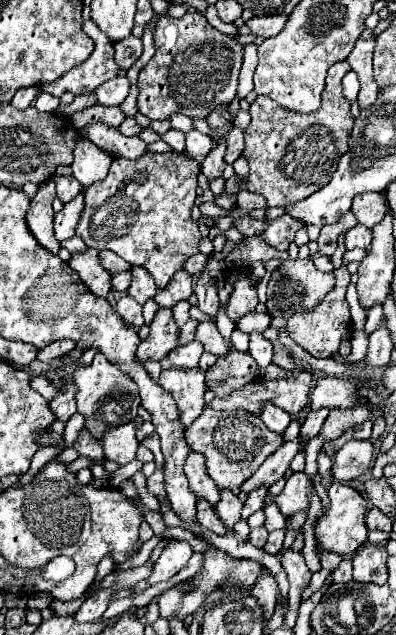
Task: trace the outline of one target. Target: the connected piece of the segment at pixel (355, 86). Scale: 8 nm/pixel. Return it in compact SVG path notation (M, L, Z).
M358 78L356 81L342 81L343 86L343 95L346 97L346 99L353 103L357 100L358 91L360 88Z

